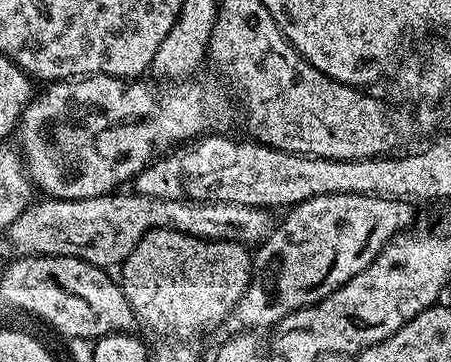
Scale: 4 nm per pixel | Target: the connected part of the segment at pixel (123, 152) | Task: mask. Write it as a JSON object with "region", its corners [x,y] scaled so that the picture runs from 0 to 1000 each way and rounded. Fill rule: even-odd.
{"region":[[[195,207],[142,218],[109,232],[104,251],[86,249],[53,301],[35,354],[49,370],[44,420],[55,442],[64,494],[95,541],[115,550],[193,550],[246,536],[268,506],[286,508],[299,483],[344,436],[346,423],[384,409],[386,351],[341,340],[341,262],[324,251],[324,224],[282,224],[246,207]]]}

